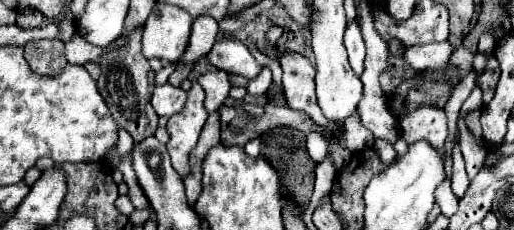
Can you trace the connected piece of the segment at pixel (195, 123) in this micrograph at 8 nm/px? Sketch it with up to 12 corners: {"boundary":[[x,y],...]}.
{"boundary":[[197,81],[167,121],[173,169],[185,179],[207,121]]}

